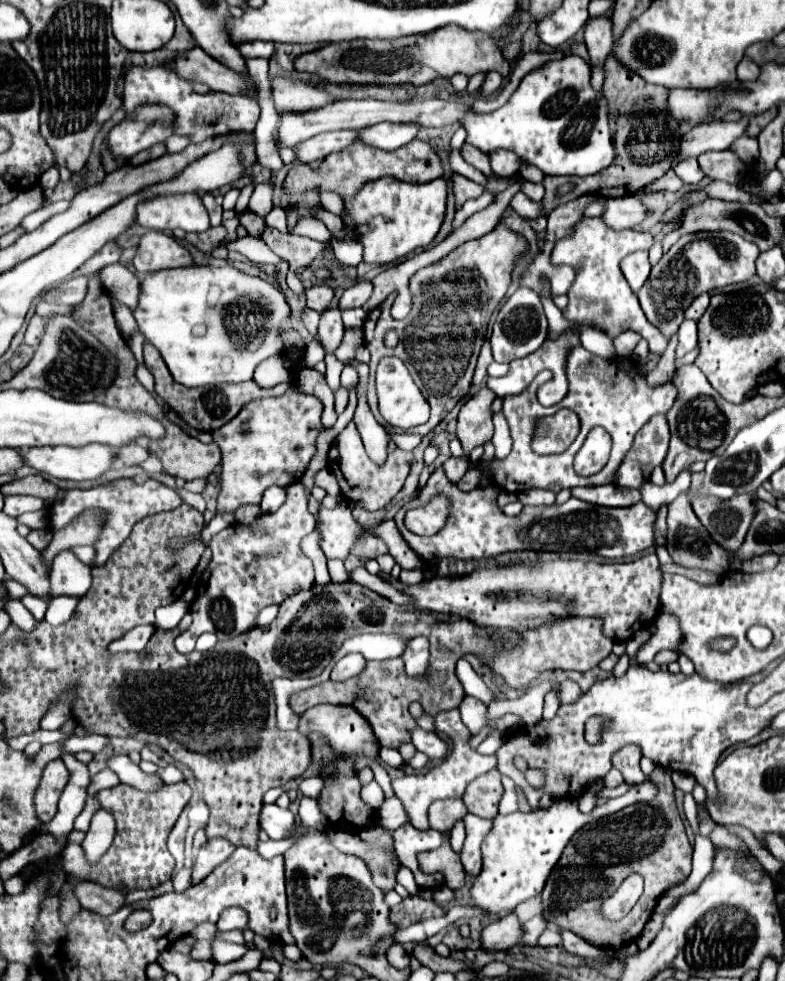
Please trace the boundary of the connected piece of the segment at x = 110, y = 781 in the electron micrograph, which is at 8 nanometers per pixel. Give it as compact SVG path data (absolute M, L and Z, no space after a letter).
M104 769L100 773L96 773L92 779L90 779L90 785L88 785L88 797L96 795L100 789L106 789L106 787L114 787L118 785L120 779L116 777L116 773L112 773L110 769Z

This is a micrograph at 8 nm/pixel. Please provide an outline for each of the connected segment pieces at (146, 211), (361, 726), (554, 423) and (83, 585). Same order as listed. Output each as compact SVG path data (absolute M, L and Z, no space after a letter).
M194 193L156 197L154 201L144 201L138 205L136 221L146 229L156 229L164 233L170 233L174 229L198 233L210 227L202 199Z
M316 705L316 707L308 709L300 717L300 733L308 735L310 731L318 731L318 733L326 735L332 749L336 749L338 753L358 753L360 757L376 757L378 755L378 747L372 741L370 725L350 705Z
M562 409L556 415L540 421L532 449L540 455L562 453L576 439L578 429L580 429L578 415L570 409Z
M70 549L58 553L52 561L50 585L52 593L68 597L84 597L92 585L92 567L74 557Z

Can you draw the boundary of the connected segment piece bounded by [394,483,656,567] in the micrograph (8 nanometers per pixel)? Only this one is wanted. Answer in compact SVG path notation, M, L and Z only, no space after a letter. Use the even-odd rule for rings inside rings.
M452 483L446 487L437 484L434 488L423 487L417 497L408 501L396 513L396 525L400 535L406 539L410 549L428 563L428 567L438 565L442 559L462 559L462 561L478 561L498 557L510 551L554 551L554 553L594 553L604 559L622 559L632 557L650 545L654 545L654 529L652 523L656 521L656 511L652 511L646 503L636 503L622 509L600 507L576 497L570 497L562 505L548 505L548 507L532 507L526 505L516 517L508 517L496 505L496 487L488 485L484 489L474 489L472 493L464 493ZM436 493L444 493L452 499L452 515L448 525L432 535L432 537L418 537L410 533L404 524L404 517L408 509L426 504Z

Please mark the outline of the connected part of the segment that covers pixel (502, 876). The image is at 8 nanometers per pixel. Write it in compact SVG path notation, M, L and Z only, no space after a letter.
M556 799L548 809L532 813L516 811L510 815L496 815L494 827L482 843L484 865L470 889L472 905L488 915L502 917L512 913L518 903L540 895L566 843L584 821L586 817L580 815L574 799Z

